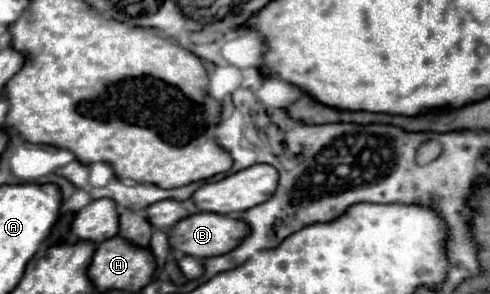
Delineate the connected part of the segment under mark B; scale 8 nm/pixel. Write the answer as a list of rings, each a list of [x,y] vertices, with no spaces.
[[[196,212],[192,216],[182,218],[174,226],[174,230],[170,232],[170,246],[174,250],[188,254],[188,256],[212,258],[212,256],[220,256],[220,254],[234,250],[248,234],[250,234],[250,228],[244,220],[224,216],[224,214],[216,214],[216,212]]]

